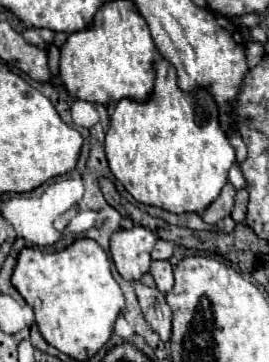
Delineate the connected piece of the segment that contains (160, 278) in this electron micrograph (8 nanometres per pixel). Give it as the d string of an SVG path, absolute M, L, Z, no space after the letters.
M153 261L151 263L151 275L155 279L155 285L161 293L169 293L173 287L173 269L169 261Z

